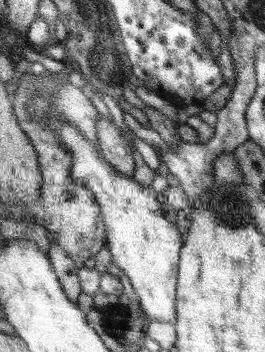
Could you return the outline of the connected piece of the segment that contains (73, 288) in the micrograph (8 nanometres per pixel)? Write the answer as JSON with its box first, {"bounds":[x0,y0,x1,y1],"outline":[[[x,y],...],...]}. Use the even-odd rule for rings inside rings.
{"bounds":[49,240,80,304],"outline":[[[50,240],[49,261],[53,265],[53,271],[57,279],[61,281],[64,293],[74,304],[77,304],[80,295],[80,285],[78,285],[78,269],[72,260],[65,255],[65,252]]]}

